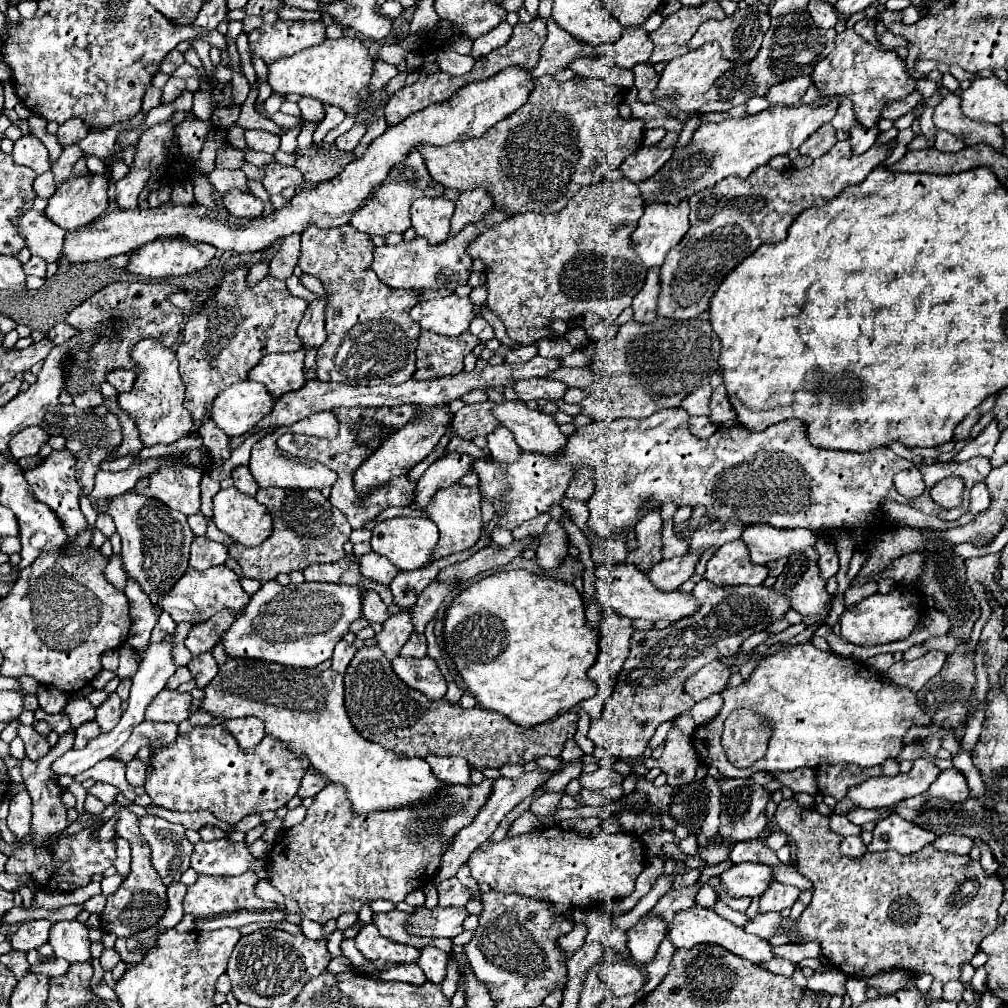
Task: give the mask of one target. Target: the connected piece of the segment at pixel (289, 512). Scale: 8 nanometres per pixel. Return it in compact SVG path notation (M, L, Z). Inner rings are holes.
M268 488L256 494L256 500L264 504L273 520L272 536L262 546L248 547L235 542L228 548L229 555L240 564L246 578L260 582L274 580L280 572L290 574L292 570L304 570L310 564L338 562L344 554L344 542L352 528L346 516L330 504L318 490L282 490Z

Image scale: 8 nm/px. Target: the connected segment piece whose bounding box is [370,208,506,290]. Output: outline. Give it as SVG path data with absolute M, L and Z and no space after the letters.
M492 208L480 222L470 224L464 228L458 236L448 238L442 244L428 244L424 238L414 238L410 242L400 242L396 246L378 246L374 248L374 260L372 260L372 270L376 276L382 280L382 284L390 288L404 288L404 290L422 290L422 288L432 288L432 290L454 290L456 286L468 284L470 272L472 272L472 258L466 256L466 246L476 240L482 232L486 232L490 226L500 224L506 220L506 214Z

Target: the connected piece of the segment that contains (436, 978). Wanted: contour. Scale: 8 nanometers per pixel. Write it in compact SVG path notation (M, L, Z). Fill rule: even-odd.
M428 944L420 950L420 958L416 964L424 970L430 982L442 982L446 976L446 960L448 960L448 954L444 950Z

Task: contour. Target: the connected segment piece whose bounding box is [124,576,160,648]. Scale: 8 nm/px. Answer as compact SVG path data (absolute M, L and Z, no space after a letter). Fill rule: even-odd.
M130 576L126 578L124 594L130 600L130 618L132 618L132 630L126 644L130 644L132 648L144 648L156 626L160 608L150 602L146 592L142 592L142 586L136 580L130 580Z

